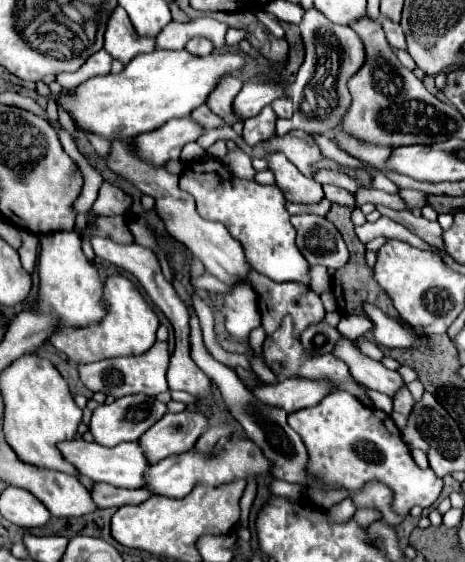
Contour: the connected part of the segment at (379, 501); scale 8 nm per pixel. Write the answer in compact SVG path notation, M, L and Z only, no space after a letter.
M368 482L364 484L356 494L352 494L354 502L358 504L358 508L370 506L370 508L378 508L382 512L382 518L389 524L399 524L403 521L404 517L396 514L392 510L392 490L382 484L382 482Z

